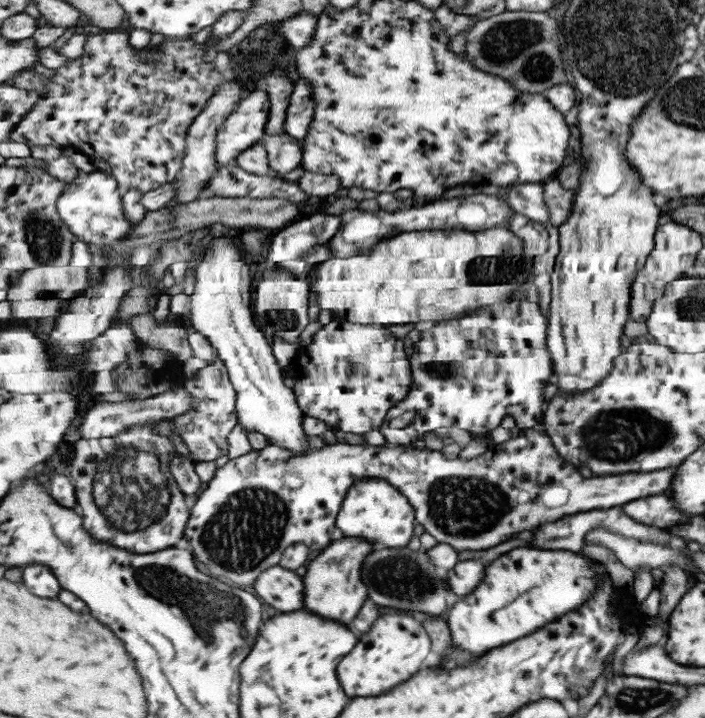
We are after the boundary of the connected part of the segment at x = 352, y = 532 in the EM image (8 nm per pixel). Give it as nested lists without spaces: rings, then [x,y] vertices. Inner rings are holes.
[[[363,479],[350,488],[338,520],[337,528],[345,536],[388,548],[404,548],[413,538],[416,513],[414,505],[395,485],[383,479]]]

